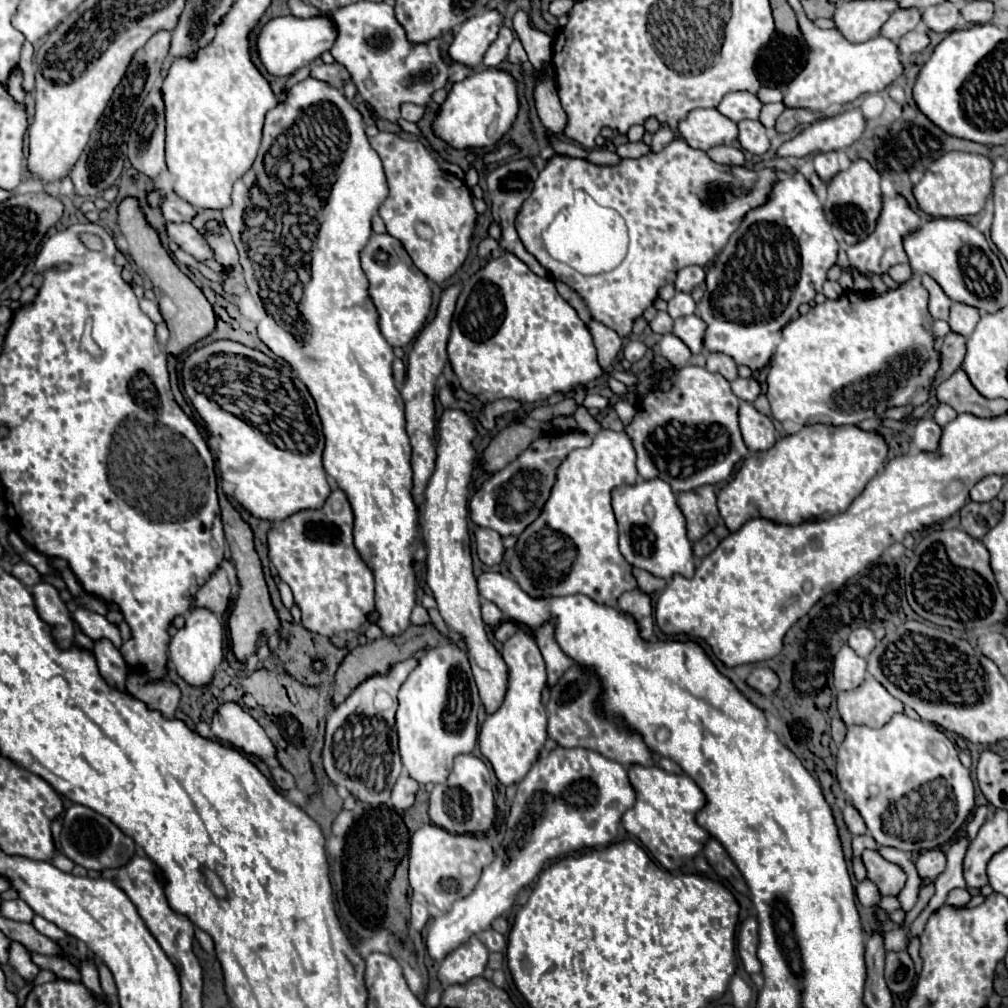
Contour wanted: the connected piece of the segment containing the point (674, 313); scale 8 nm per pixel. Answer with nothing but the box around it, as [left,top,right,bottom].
[669,292,697,318]

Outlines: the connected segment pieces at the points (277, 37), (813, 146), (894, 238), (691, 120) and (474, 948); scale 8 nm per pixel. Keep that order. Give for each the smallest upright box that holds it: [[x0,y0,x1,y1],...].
[[257,16,335,76],[779,108,865,158],[847,196,923,276],[677,108,737,150],[437,936,487,986]]

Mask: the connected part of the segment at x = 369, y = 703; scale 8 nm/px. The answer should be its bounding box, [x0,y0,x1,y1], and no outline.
[321,658,415,804]

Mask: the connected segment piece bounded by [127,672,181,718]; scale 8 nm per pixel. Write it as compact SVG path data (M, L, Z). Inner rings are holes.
M129 672L127 676L127 688L131 694L135 694L135 698L139 698L141 702L145 702L145 706L149 710L157 710L161 712L165 718L173 718L177 704L179 704L179 688L165 684L165 682L157 682L157 684L139 684L137 672Z

